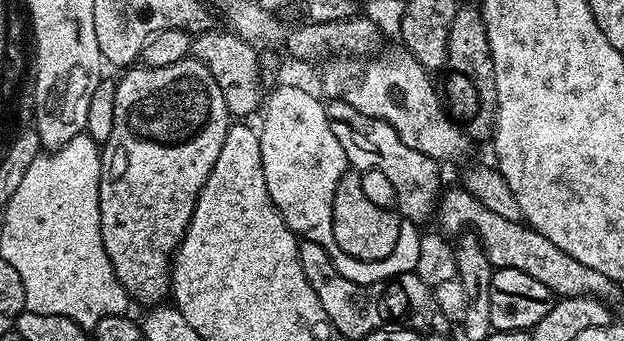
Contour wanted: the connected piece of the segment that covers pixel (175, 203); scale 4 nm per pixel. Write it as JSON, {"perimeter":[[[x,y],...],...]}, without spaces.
{"perimeter":[[[194,57],[164,67],[135,65],[120,75],[123,76],[118,76],[115,84],[113,133],[101,151],[101,240],[130,298],[136,304],[159,305],[168,298],[172,258],[185,237],[197,197],[209,173],[213,173],[213,165],[217,165],[217,156],[221,145],[225,145],[225,133],[232,125],[233,116],[225,105],[225,97],[221,97],[221,85],[217,85],[213,73]]]}

